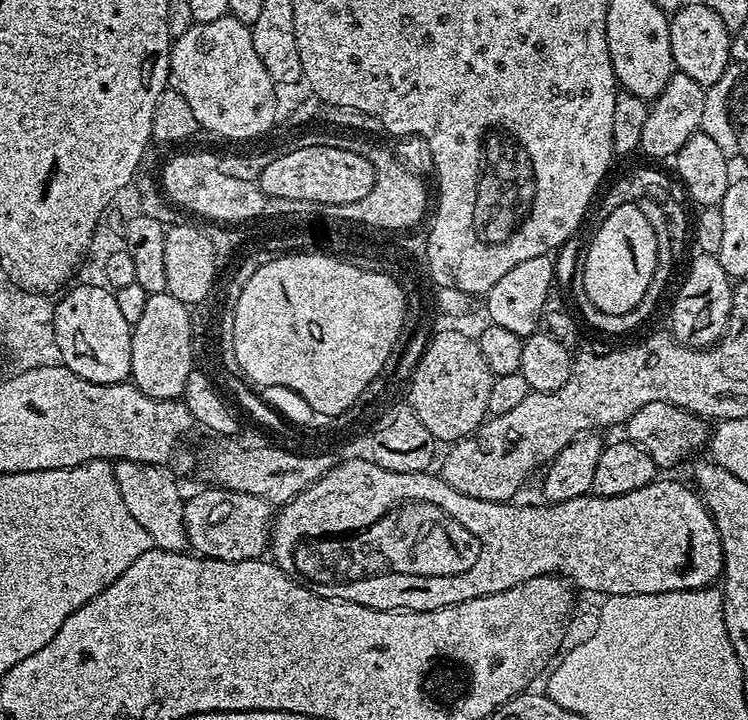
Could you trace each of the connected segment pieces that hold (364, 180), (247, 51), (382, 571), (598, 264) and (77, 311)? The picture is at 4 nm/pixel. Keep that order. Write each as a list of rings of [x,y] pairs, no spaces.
[[[304,144],[281,156],[272,156],[258,181],[269,198],[286,198],[293,205],[302,202],[346,204],[358,202],[374,189],[376,171],[363,151],[335,148],[332,144]]]
[[[231,14],[214,22],[193,22],[186,34],[173,39],[168,82],[186,98],[201,129],[224,140],[252,140],[270,131],[276,120],[278,86],[254,50],[251,27]]]
[[[344,458],[344,461],[333,463],[332,467],[324,473],[322,478],[315,480],[306,490],[302,490],[302,494],[298,494],[290,503],[283,505],[275,513],[272,522],[272,539],[270,541],[270,556],[271,559],[278,565],[281,570],[284,571],[288,576],[294,580],[300,581],[301,584],[307,584],[311,587],[312,591],[317,592],[320,596],[326,598],[338,598],[339,600],[345,600],[346,602],[354,602],[355,604],[361,604],[362,606],[370,606],[371,608],[377,608],[378,610],[386,610],[387,612],[433,612],[439,608],[448,608],[452,604],[458,602],[466,602],[470,598],[482,598],[486,594],[498,594],[502,590],[510,590],[510,585],[516,583],[516,580],[528,580],[530,578],[538,578],[539,576],[550,576],[553,573],[553,569],[560,568],[563,571],[568,572],[568,575],[572,575],[574,582],[576,583],[577,589],[580,592],[601,592],[607,596],[633,596],[634,594],[662,594],[663,592],[689,592],[690,590],[698,590],[699,588],[706,588],[715,585],[717,581],[721,579],[724,570],[724,551],[722,550],[722,542],[720,541],[720,535],[716,529],[716,524],[712,521],[712,515],[708,513],[708,508],[704,505],[703,500],[700,499],[699,495],[687,483],[679,484],[676,480],[663,480],[663,478],[657,478],[652,480],[646,486],[642,486],[638,490],[630,490],[630,494],[622,494],[621,496],[597,496],[595,494],[589,494],[587,496],[579,496],[578,498],[570,498],[566,502],[558,502],[557,504],[550,504],[547,502],[539,502],[540,504],[516,504],[517,502],[505,502],[503,500],[483,500],[482,498],[470,498],[464,496],[458,490],[454,490],[454,486],[450,486],[444,481],[439,475],[432,476],[431,471],[427,472],[411,472],[410,474],[402,474],[401,472],[395,472],[394,470],[386,470],[382,466],[378,466],[370,459],[351,459]]]
[[[635,203],[619,206],[614,214],[597,224],[582,263],[586,294],[598,310],[624,315],[642,301],[654,275],[657,252],[654,229]]]
[[[82,283],[75,287],[69,287],[59,297],[61,300],[55,301],[54,334],[64,367],[86,382],[125,383],[132,375],[132,325],[122,318],[115,295],[108,288]]]

